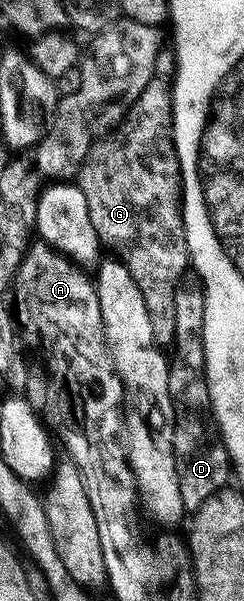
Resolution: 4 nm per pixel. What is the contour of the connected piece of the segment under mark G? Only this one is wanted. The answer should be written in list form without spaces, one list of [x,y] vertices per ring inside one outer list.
[[[151,84],[147,87],[138,98],[132,99],[129,111],[125,114],[125,119],[110,132],[106,138],[98,137],[94,141],[93,147],[89,149],[89,155],[86,156],[85,162],[81,165],[81,170],[75,176],[75,184],[82,190],[83,196],[87,200],[87,209],[90,212],[91,224],[102,243],[113,244],[112,253],[116,255],[120,262],[130,270],[131,276],[134,277],[135,284],[143,292],[143,300],[147,304],[147,312],[151,320],[151,332],[153,333],[154,343],[158,347],[165,348],[165,345],[172,343],[177,337],[177,312],[179,309],[179,297],[177,298],[177,281],[181,278],[181,273],[186,273],[191,259],[189,249],[185,243],[185,219],[181,217],[181,208],[183,205],[183,183],[181,181],[181,162],[177,159],[177,146],[173,143],[173,91],[168,85],[157,86]]]

